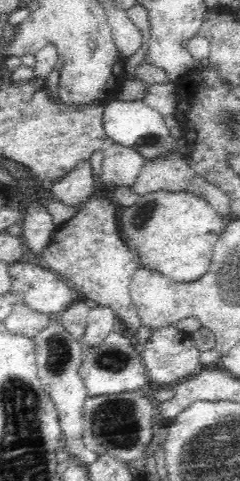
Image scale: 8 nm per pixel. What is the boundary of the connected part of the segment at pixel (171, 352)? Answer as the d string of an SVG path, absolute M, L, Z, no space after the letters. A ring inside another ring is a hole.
M177 325L163 327L163 329L153 329L153 331L151 331L151 337L149 337L147 345L145 345L145 349L141 349L143 363L145 363L147 373L149 373L149 383L151 383L153 387L171 389L173 383L193 377L195 373L199 373L201 369L205 369L205 365L199 363L199 353L201 353L201 351L199 351L197 345L193 343L191 333L181 331Z

